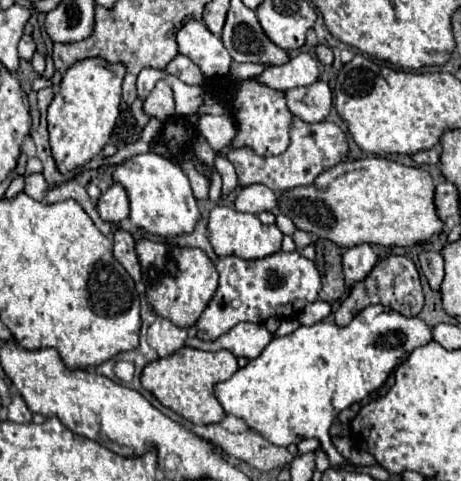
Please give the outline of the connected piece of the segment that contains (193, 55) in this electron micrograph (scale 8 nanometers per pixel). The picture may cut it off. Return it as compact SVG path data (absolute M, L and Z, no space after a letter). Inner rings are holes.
M191 20L177 32L179 54L191 58L207 78L225 76L231 68L231 56L223 42L207 30L203 22Z

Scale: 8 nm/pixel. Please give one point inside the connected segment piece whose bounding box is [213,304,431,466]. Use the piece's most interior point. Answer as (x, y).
(297, 387)

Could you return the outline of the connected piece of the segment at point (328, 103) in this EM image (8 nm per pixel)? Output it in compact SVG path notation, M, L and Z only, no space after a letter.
M323 80L305 88L291 88L285 94L289 110L303 122L321 122L333 106L332 92Z

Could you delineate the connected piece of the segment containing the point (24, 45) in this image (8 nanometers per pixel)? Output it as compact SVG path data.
M25 34L25 36L21 38L21 42L19 42L19 56L21 56L23 60L31 62L33 54L35 54L35 42L33 42L33 38L31 38L31 36L27 36L27 34Z

